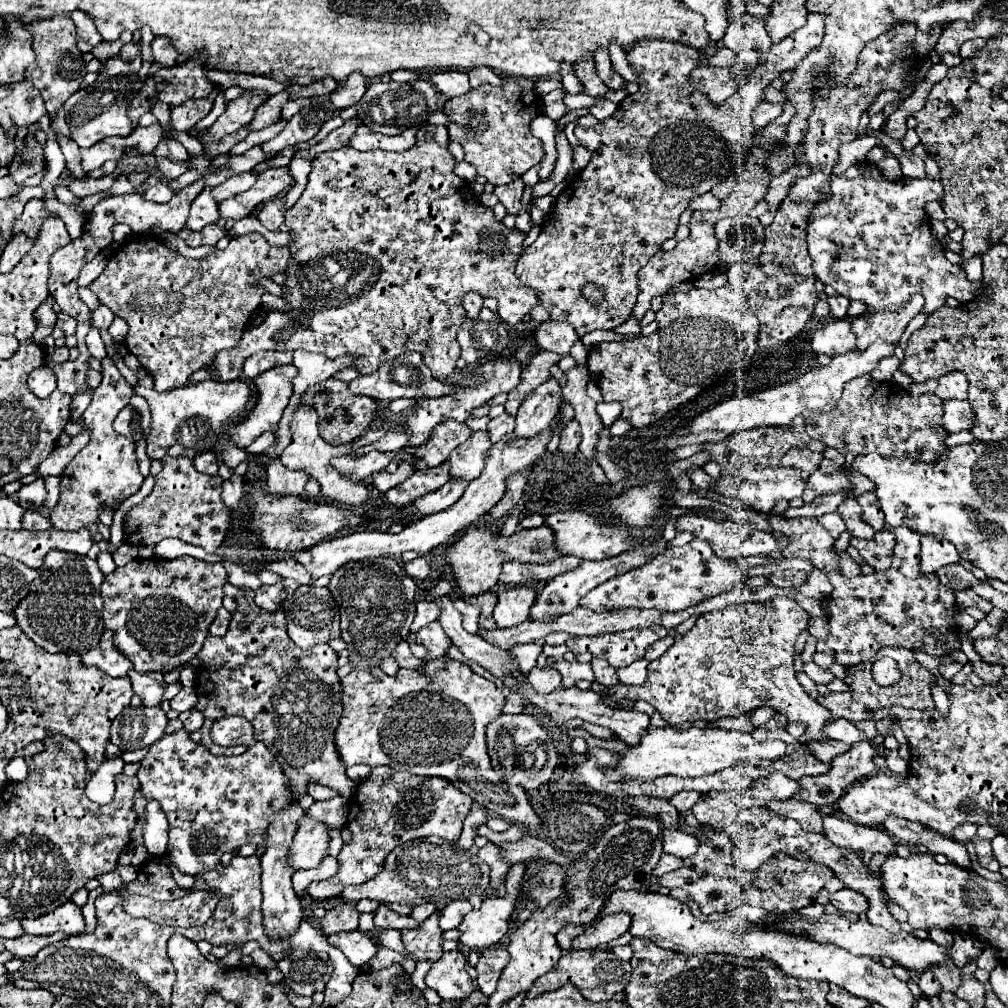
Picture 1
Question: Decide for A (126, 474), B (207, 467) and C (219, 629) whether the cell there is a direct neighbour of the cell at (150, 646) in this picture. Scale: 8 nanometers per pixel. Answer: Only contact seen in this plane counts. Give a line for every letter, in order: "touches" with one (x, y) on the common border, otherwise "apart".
A: apart
B: apart
C: touches (213, 620)

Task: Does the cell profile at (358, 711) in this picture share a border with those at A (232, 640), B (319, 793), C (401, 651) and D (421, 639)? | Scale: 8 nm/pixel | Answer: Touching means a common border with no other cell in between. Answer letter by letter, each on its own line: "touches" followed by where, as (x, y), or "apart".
A: touches (337, 725)
B: apart
C: touches (415, 669)
D: touches (436, 659)

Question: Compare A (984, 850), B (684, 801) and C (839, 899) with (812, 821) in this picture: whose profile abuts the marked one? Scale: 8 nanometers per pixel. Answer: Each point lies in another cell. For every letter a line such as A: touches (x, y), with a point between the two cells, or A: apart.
A: apart
B: apart
C: apart

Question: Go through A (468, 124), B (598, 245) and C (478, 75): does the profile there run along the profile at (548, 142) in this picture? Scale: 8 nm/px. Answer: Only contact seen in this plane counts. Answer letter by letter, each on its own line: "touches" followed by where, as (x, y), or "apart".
A: touches (537, 137)
B: apart
C: apart

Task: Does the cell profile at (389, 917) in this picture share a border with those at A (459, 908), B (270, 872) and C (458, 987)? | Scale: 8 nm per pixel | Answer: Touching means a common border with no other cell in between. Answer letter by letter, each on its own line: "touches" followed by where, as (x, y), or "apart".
A: apart
B: apart
C: apart

